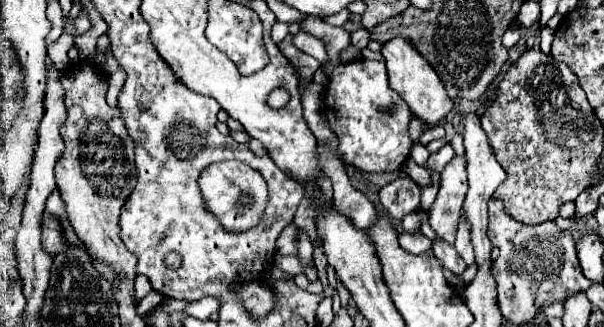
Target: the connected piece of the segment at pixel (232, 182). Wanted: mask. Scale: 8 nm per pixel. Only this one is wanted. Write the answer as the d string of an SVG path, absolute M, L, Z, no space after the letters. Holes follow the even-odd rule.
M237 160L221 161L211 164L203 170L199 178L199 188L203 192L203 198L209 206L209 210L221 220L221 224L229 232L243 232L247 228L253 228L259 222L259 214L265 208L267 202L267 188L265 180L251 167ZM249 196L249 206L241 204L241 198Z

